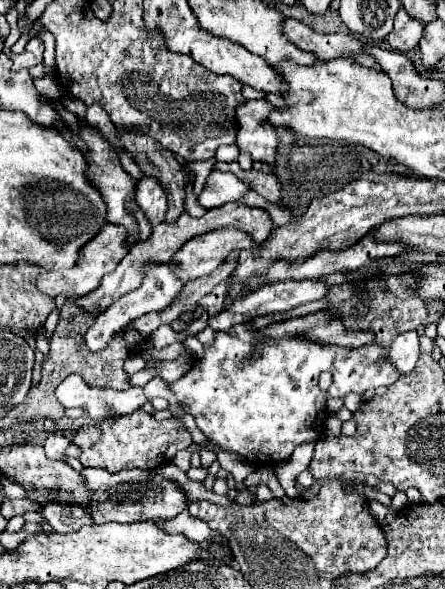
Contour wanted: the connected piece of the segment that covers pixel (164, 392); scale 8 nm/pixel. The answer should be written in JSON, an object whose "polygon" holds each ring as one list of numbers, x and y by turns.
{"polygon":[[155,376,155,378,151,378,151,380,145,384,143,392,145,392,145,398,147,398,147,400,153,400,155,396,163,396,163,398,169,402,169,410,179,416,181,410,179,410,179,406,177,406,177,398,175,398,175,394,171,392,169,386,171,386,171,384,165,382,161,376]]}

